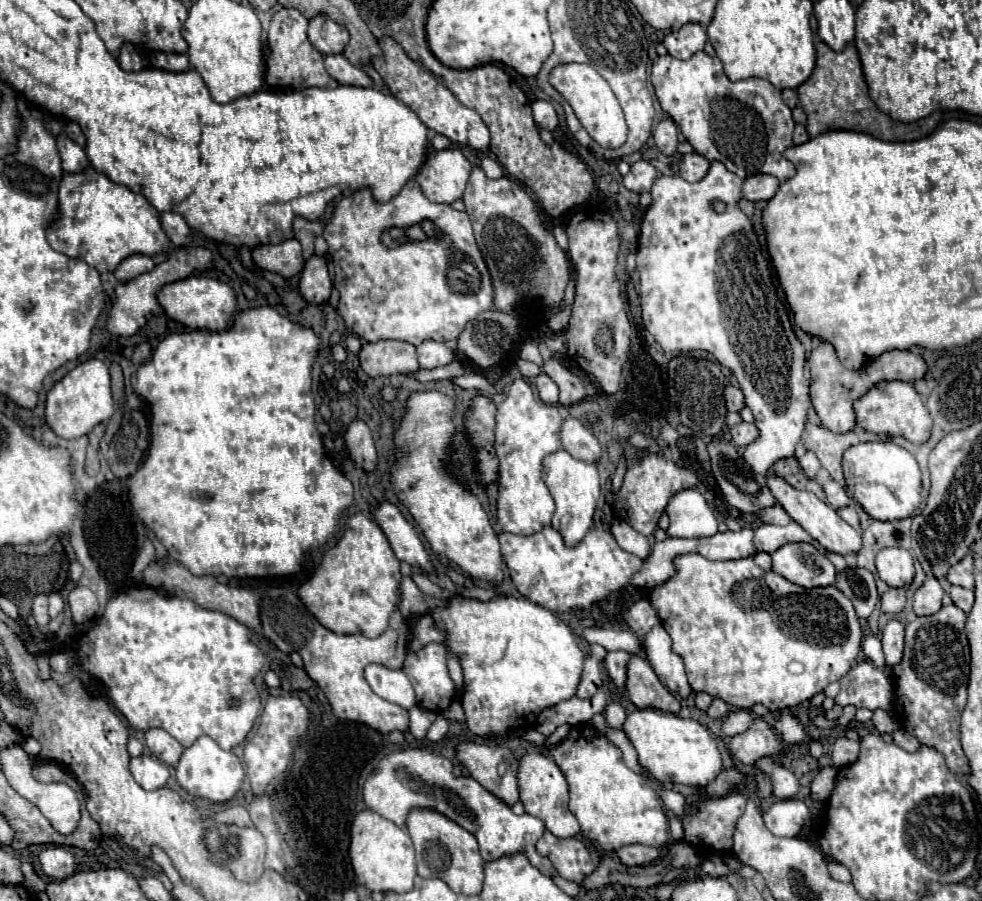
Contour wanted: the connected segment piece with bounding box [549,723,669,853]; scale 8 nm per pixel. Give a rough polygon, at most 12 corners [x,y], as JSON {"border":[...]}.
{"border":[[591,725],[549,749],[601,853],[669,841],[659,795]]}

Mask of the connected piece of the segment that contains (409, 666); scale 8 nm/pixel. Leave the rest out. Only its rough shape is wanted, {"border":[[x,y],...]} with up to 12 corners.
{"border":[[429,643],[407,653],[403,671],[417,703],[445,711],[455,695],[449,649]]}

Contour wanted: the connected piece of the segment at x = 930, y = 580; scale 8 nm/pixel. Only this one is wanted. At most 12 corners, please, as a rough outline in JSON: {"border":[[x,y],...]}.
{"border":[[929,575],[913,597],[917,615],[941,609],[943,583]]}

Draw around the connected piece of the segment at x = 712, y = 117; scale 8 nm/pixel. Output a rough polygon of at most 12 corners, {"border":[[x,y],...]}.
{"border":[[657,57],[651,83],[699,155],[741,179],[795,175],[795,123],[767,79]]}

